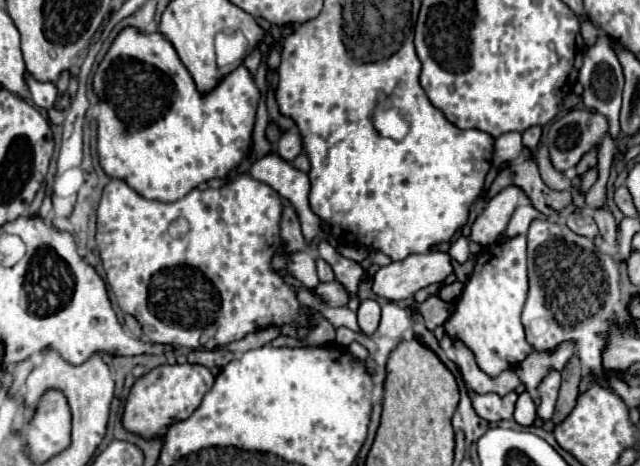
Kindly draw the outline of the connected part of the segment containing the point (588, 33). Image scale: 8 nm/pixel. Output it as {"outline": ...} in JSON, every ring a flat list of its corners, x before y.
{"outline":[[581,22,581,36,587,46,591,46,597,40,597,34,599,34,599,30,593,22]]}

